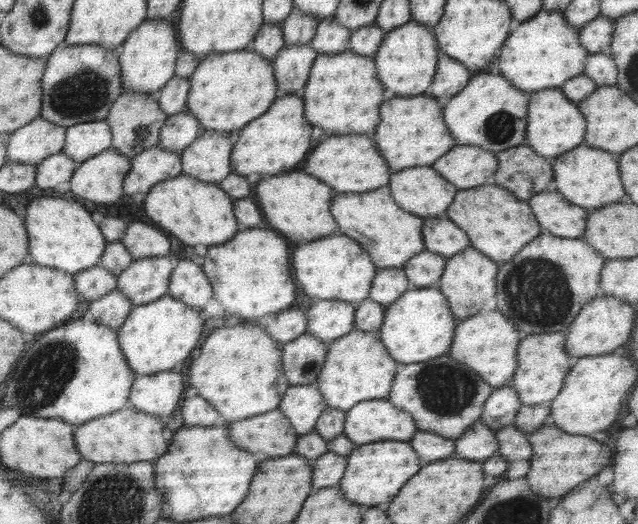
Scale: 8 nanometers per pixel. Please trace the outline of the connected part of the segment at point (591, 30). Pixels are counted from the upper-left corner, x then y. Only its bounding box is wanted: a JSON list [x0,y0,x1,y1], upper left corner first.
[580,16,614,56]

